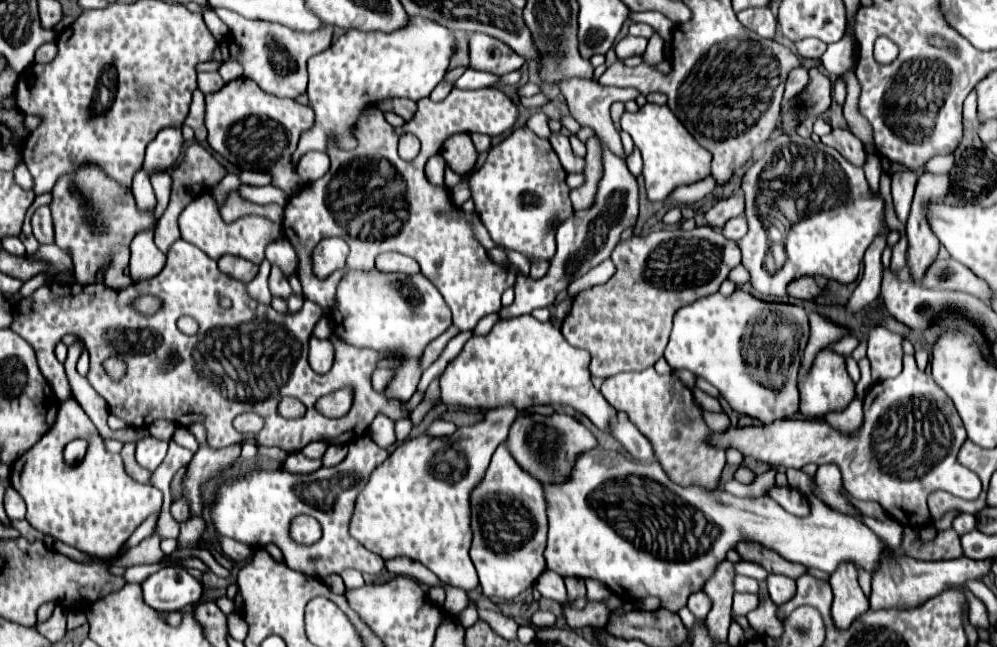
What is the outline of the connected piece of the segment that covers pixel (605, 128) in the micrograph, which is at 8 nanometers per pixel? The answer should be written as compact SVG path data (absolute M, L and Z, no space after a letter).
M579 78L561 82L559 88L561 88L561 94L565 96L565 100L569 102L567 106L569 106L571 114L573 114L573 118L581 126L591 126L597 132L597 136L607 144L607 148L611 148L611 152L615 152L615 156L619 156L621 160L627 160L627 154L625 154L623 144L621 144L621 136L614 127L609 108L617 100L621 100L621 102L635 100L639 96L639 90L637 88L607 88L607 86L601 86L595 80L579 80Z

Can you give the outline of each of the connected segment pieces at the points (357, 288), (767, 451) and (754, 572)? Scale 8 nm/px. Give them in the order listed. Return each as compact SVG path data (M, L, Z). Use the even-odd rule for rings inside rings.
M373 268L369 272L347 272L339 282L337 300L339 308L329 316L333 334L351 346L387 352L389 358L401 360L393 366L389 396L409 400L423 374L421 356L425 348L451 326L451 310L439 290L423 274L387 274Z
M913 356L903 358L903 372L897 378L877 382L871 386L865 402L865 422L857 436L847 438L833 430L829 424L817 418L783 418L775 420L767 426L745 426L735 428L729 426L725 432L711 432L707 436L707 442L715 448L727 450L737 448L743 456L751 456L759 462L771 464L771 466L785 466L785 468L803 468L805 464L813 462L817 466L821 464L837 464L843 474L843 486L845 490L857 498L857 500L875 500L883 506L883 510L899 524L909 528L923 528L929 522L929 510L927 510L927 496L933 490L947 490L955 496L979 496L981 492L981 480L961 464L957 464L957 452L961 444L965 442L967 434L963 428L963 422L955 410L953 400L935 384L935 380L917 368L917 362Z
M747 560L739 562L735 566L735 570L737 570L737 574L745 574L745 576L751 576L751 578L757 578L757 580L767 578L767 570L763 570L763 566L757 564L757 562L747 562Z

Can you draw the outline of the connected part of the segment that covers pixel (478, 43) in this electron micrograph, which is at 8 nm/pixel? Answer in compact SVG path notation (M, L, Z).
M471 34L469 36L469 46L471 46L471 68L473 70L481 70L481 72L489 72L495 76L501 74L509 74L513 70L519 70L525 60L511 48L507 48L507 44L493 40L487 34Z

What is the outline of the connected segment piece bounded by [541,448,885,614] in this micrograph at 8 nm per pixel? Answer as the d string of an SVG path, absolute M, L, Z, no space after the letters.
M593 448L579 456L567 484L541 486L545 490L549 520L549 540L545 550L547 570L561 576L601 580L615 596L629 602L655 596L663 600L663 608L675 614L687 606L687 598L693 592L703 590L703 584L715 574L715 568L739 542L765 546L789 562L799 562L807 568L819 568L829 574L835 572L843 560L853 560L855 566L863 566L873 572L875 562L885 548L885 542L879 540L865 524L831 510L815 496L811 498L811 514L807 518L795 518L769 496L737 498L723 488L709 490L703 486L679 486L667 478L659 462L637 462L603 448Z

